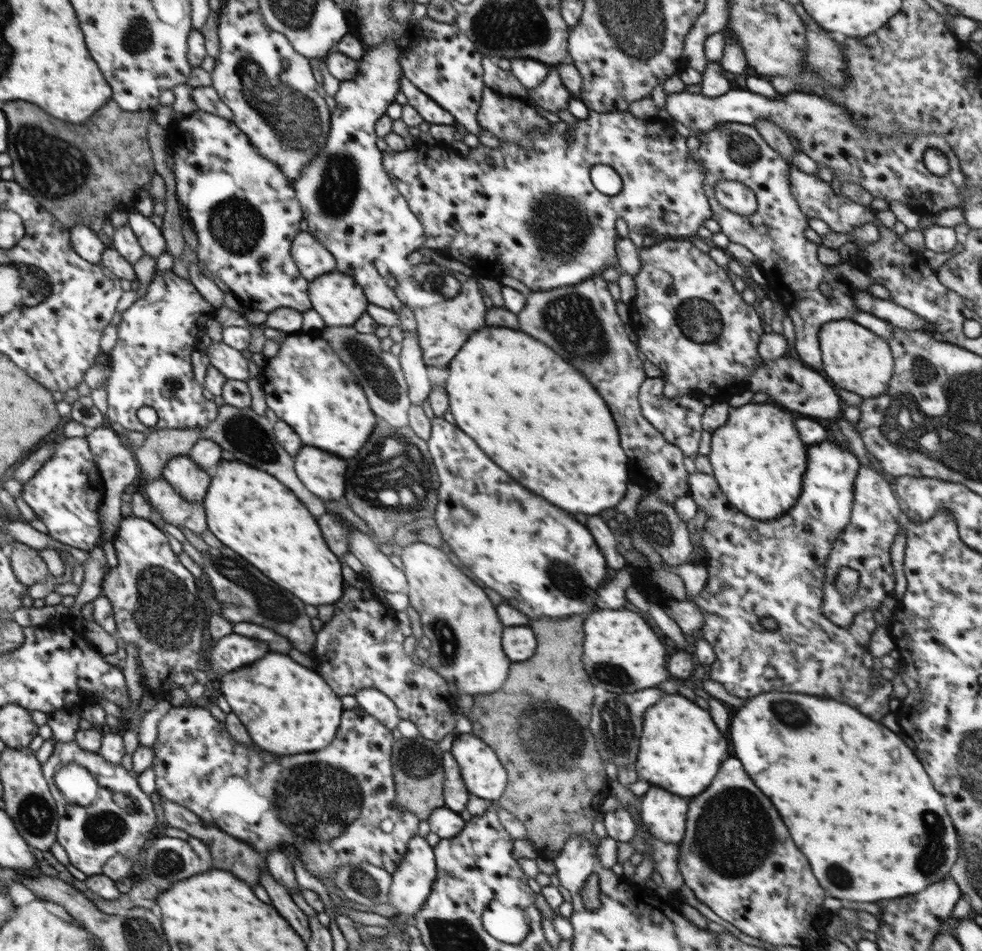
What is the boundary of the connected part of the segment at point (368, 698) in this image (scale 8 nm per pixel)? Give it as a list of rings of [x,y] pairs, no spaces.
[[[366,688],[358,692],[354,697],[359,708],[362,708],[386,728],[396,731],[401,720],[392,699],[376,690],[376,688]]]

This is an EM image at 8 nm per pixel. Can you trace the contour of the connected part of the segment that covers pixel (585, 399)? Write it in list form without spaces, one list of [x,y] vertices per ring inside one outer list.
[[[482,328],[478,332],[474,332],[468,342],[462,346],[462,350],[458,352],[458,356],[450,362],[450,376],[448,376],[445,389],[450,396],[450,412],[456,418],[458,428],[462,428],[470,438],[476,440],[476,444],[502,468],[506,470],[516,482],[520,482],[524,488],[532,490],[534,494],[540,494],[542,498],[546,498],[548,502],[552,502],[554,506],[560,506],[562,510],[574,512],[574,514],[598,514],[606,508],[616,506],[626,490],[631,479],[629,473],[629,460],[624,450],[620,448],[619,430],[616,428],[616,422],[606,406],[606,402],[602,400],[602,396],[596,394],[594,386],[586,380],[586,376],[582,376],[582,372],[578,372],[574,366],[566,364],[558,354],[554,354],[554,350],[550,350],[546,344],[538,342],[536,338],[518,332],[518,330],[510,330],[510,328]]]

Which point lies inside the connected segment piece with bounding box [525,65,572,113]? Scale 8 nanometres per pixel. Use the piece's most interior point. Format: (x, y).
(551, 94)

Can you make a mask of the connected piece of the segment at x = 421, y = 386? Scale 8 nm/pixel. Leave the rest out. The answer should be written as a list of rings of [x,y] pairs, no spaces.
[[[404,331],[404,341],[401,344],[399,361],[409,386],[409,399],[413,404],[425,407],[425,400],[429,397],[431,386],[422,349],[418,343],[418,332]]]

